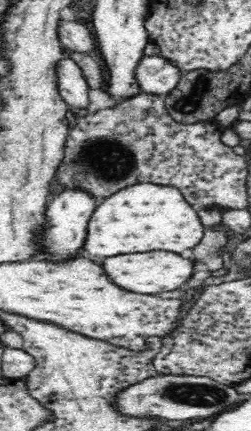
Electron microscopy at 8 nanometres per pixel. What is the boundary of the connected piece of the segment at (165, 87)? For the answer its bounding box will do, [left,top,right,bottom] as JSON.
[135,56,181,96]

